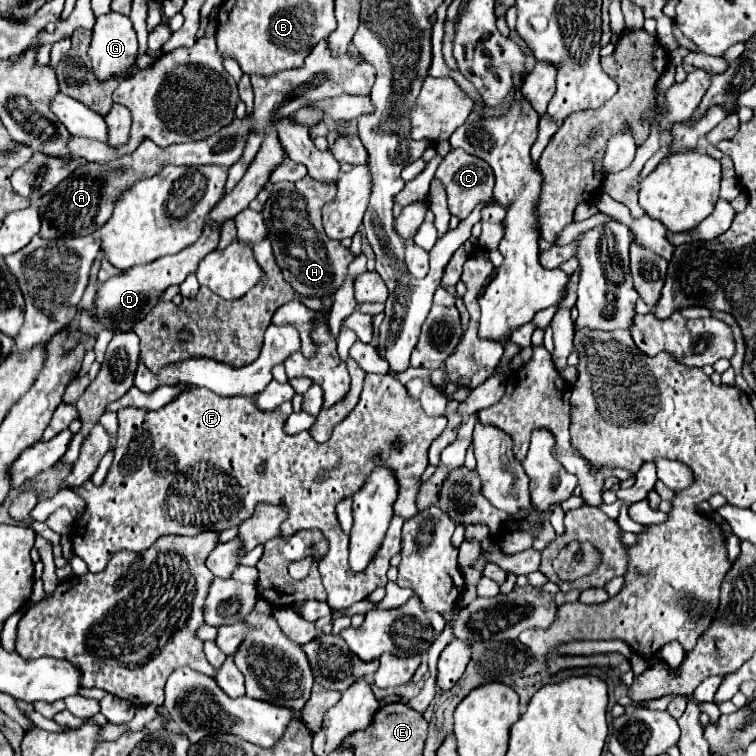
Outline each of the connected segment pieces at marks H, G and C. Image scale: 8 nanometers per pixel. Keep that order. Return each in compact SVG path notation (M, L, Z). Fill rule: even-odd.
M306 176L298 182L280 182L274 184L272 198L264 204L264 224L272 238L272 248L276 262L284 274L284 278L294 286L294 290L302 296L320 296L320 294L334 294L336 286L344 282L348 272L348 264L354 260L350 250L344 248L340 242L332 242L322 228L320 210L326 202L332 200L336 194L336 186L324 186L314 178ZM276 220L280 228L276 228Z
M116 12L100 16L96 20L94 30L92 30L92 42L90 42L90 48L88 48L88 56L90 56L90 62L92 62L92 72L94 72L98 82L106 82L114 76L124 78L130 72L130 68L134 66L136 56L138 56L136 32L132 28L130 18L116 14Z
M450 150L442 164L438 166L436 170L436 180L440 180L446 188L446 196L448 196L448 210L452 216L458 216L458 218L466 218L476 204L480 202L488 202L488 198L492 198L492 188L494 188L494 172L492 168L476 158L476 156L470 156L466 154L464 150Z

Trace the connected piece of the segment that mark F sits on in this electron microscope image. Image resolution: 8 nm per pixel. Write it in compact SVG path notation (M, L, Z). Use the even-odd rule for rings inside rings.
M366 374L364 378L364 390L360 394L360 402L356 404L356 408L348 414L348 418L344 418L336 428L334 428L334 434L330 436L328 442L324 444L318 444L310 432L302 432L298 436L288 436L284 434L284 412L280 408L274 408L274 410L260 410L256 406L256 398L250 398L250 396L236 396L236 398L222 398L218 394L212 394L210 390L204 390L200 386L190 386L186 388L182 394L178 394L170 404L162 406L160 410L142 410L142 408L124 408L124 410L118 410L118 444L116 444L116 452L114 452L114 462L112 462L112 468L108 470L108 476L104 480L102 486L94 486L92 480L88 480L84 486L80 488L72 488L78 496L82 496L86 500L86 510L84 514L74 522L72 526L72 548L74 548L74 554L80 556L88 570L90 572L100 572L104 570L104 566L108 564L108 560L120 552L120 550L132 550L132 552L142 552L146 548L150 548L160 536L166 536L166 534L178 534L178 536L198 536L200 532L208 532L208 530L214 530L214 532L222 532L226 528L234 528L234 526L240 526L244 520L248 520L256 508L256 504L260 502L266 502L266 504L274 504L274 506L282 506L286 512L288 512L288 518L280 524L280 536L284 538L290 538L292 534L296 534L298 530L310 530L310 528L316 528L320 530L326 540L328 540L328 552L326 556L318 562L318 572L322 576L322 582L324 582L324 588L328 592L328 600L332 600L332 606L336 610L346 610L350 608L354 602L360 602L364 600L370 592L374 592L376 588L380 586L386 586L386 572L390 568L390 558L394 554L400 552L400 520L392 520L388 532L386 532L386 538L384 538L384 544L380 546L380 550L376 552L374 560L370 562L370 566L366 566L366 570L362 572L352 572L350 570L350 564L348 562L349 557L349 535L342 532L340 524L338 524L338 518L336 518L336 504L340 500L344 500L346 496L352 496L362 484L364 484L364 478L366 474L374 468L374 466L388 466L390 470L394 470L396 478L398 478L398 484L400 484L400 496L394 504L394 512L398 516L402 516L404 520L412 518L418 510L416 510L416 494L418 494L418 488L420 488L420 478L418 478L418 462L420 462L420 476L424 472L424 468L428 466L428 448L432 444L432 440L446 428L446 418L444 416L438 416L438 418L432 418L428 414L424 414L420 402L416 398L412 398L406 390L404 384L400 384L394 376L390 374ZM258 468L264 468L264 472L258 472Z

